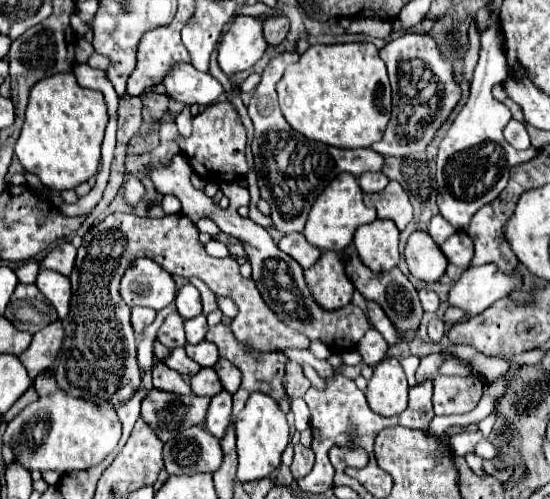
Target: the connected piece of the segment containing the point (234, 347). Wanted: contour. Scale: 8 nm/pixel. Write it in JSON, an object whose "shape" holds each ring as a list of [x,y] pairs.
{"shape":[[[223,323],[211,327],[205,335],[207,341],[215,343],[219,347],[219,353],[223,359],[227,361],[235,361],[235,365],[239,367],[239,371],[243,373],[243,383],[239,387],[239,391],[233,395],[233,417],[243,409],[247,397],[253,393],[253,391],[261,391],[269,397],[273,397],[275,401],[279,401],[283,395],[285,395],[285,389],[283,389],[283,371],[285,371],[285,363],[287,363],[287,357],[283,353],[261,353],[261,351],[251,351],[247,349],[245,345],[241,345],[235,335],[231,333],[231,329]]]}

